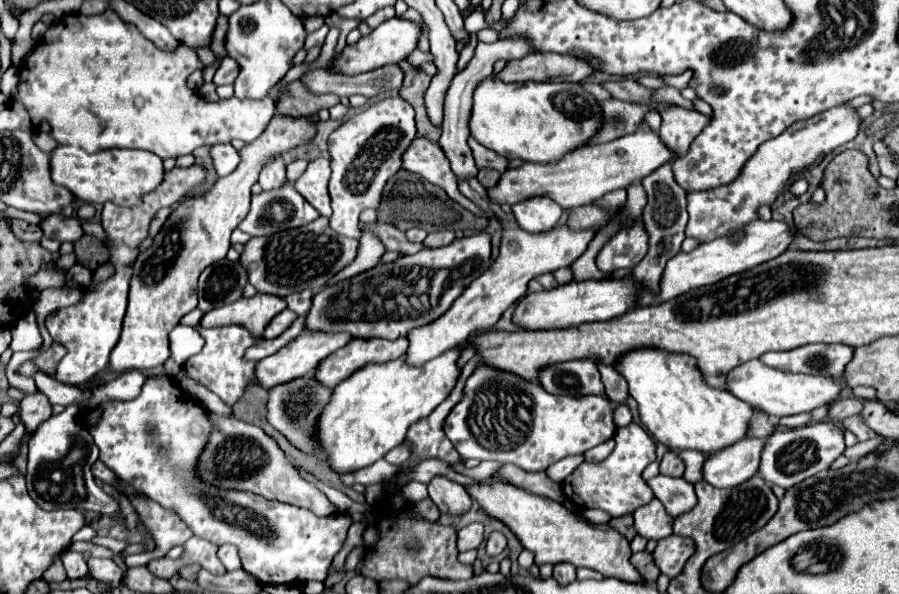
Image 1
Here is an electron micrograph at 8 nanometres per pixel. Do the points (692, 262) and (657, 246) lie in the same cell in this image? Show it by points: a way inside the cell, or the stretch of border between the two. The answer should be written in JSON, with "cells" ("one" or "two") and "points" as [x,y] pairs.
{"cells":"two","points":[[647,289],[653,290],[656,295],[658,294],[660,291],[660,278],[666,269],[668,260],[681,251]]}

